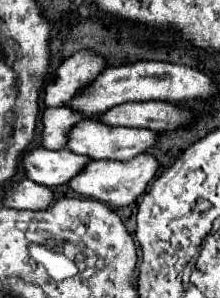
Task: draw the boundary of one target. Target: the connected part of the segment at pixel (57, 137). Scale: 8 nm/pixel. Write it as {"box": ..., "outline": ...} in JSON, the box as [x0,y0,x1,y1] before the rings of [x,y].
{"box":[42,107,82,149],"outline":[[[54,107],[42,113],[42,147],[46,149],[62,149],[66,147],[66,133],[70,125],[76,125],[82,115],[74,113],[68,107]]]}

